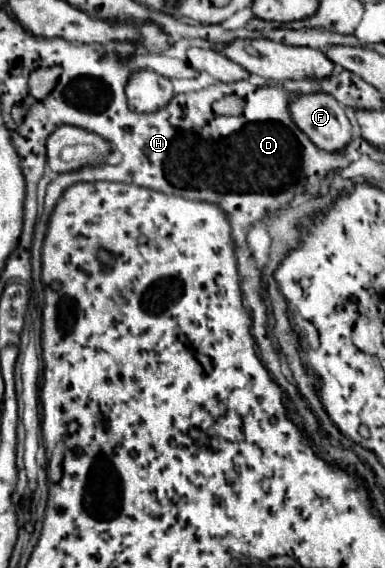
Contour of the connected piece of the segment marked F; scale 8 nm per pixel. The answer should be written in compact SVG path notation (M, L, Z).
M325 92L299 94L289 102L291 120L327 152L345 148L351 142L351 124L339 102Z

